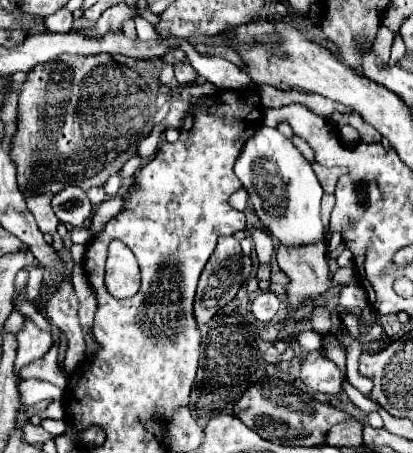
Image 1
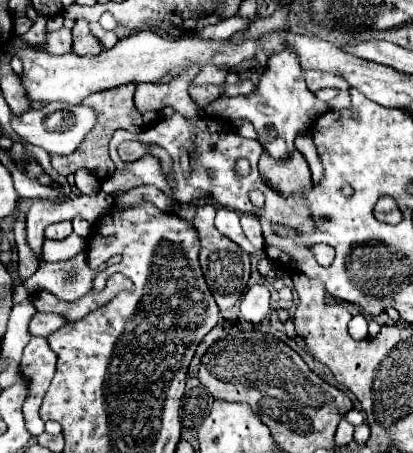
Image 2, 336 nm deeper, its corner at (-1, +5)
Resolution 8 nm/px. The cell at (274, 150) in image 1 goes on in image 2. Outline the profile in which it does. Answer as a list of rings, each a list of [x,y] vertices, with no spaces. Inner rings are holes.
[[[283,49],[269,55],[267,67],[253,93],[239,95],[233,99],[219,97],[205,111],[209,115],[227,115],[229,119],[249,119],[259,133],[259,143],[263,145],[263,149],[271,153],[271,157],[283,159],[295,149],[293,141],[297,133],[307,131],[315,123],[315,119],[327,111],[327,103],[319,101],[307,89],[299,57],[291,49]]]

